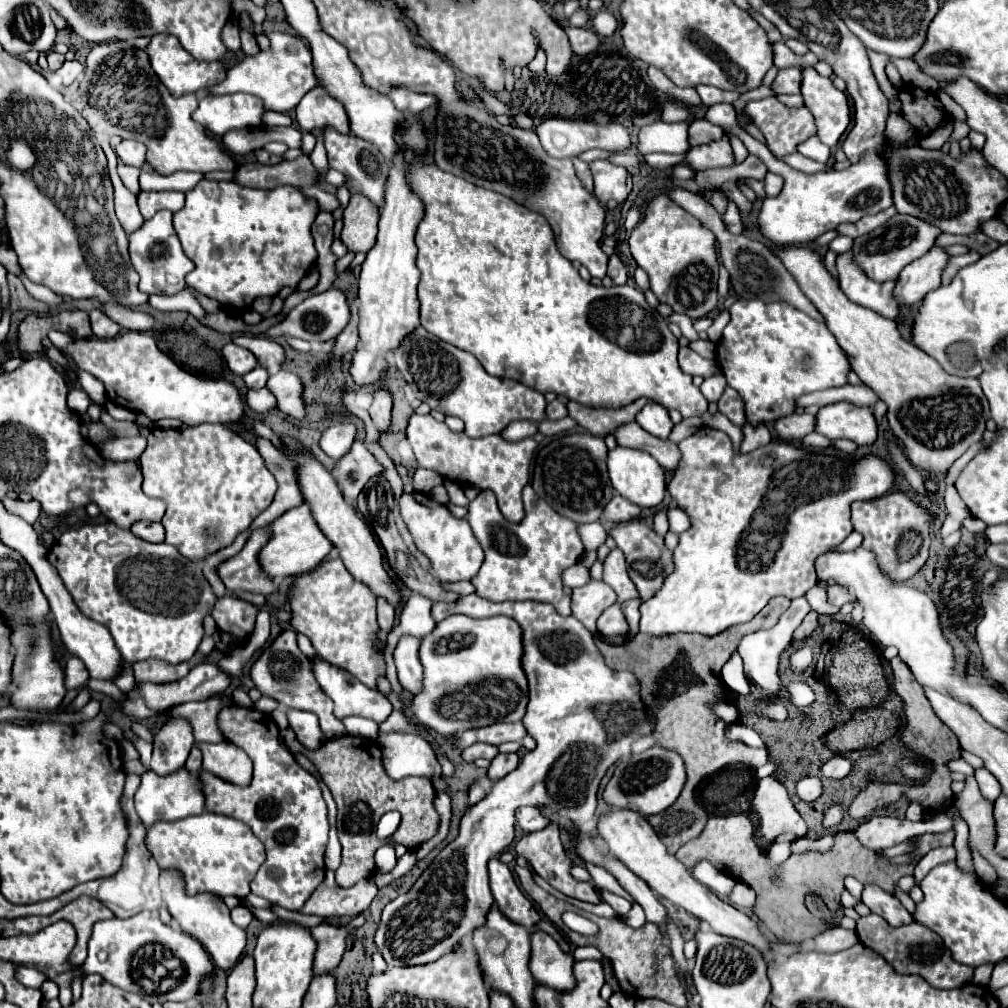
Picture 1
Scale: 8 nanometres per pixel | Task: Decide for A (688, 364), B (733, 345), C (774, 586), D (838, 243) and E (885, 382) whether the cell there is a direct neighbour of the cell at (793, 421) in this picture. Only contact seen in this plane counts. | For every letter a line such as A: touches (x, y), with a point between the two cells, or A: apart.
A: apart
B: touches (782, 417)
C: touches (791, 441)
D: apart
E: apart

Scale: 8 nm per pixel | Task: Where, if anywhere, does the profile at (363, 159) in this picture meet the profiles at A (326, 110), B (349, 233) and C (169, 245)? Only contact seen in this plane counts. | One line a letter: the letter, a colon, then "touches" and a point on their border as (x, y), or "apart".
A: touches (336, 129)
B: touches (368, 198)
C: apart

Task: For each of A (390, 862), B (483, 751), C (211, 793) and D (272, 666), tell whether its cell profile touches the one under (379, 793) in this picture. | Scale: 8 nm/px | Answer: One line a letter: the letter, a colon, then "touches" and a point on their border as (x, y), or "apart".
A: touches (374, 855)
B: apart
C: touches (284, 743)
D: touches (337, 737)

